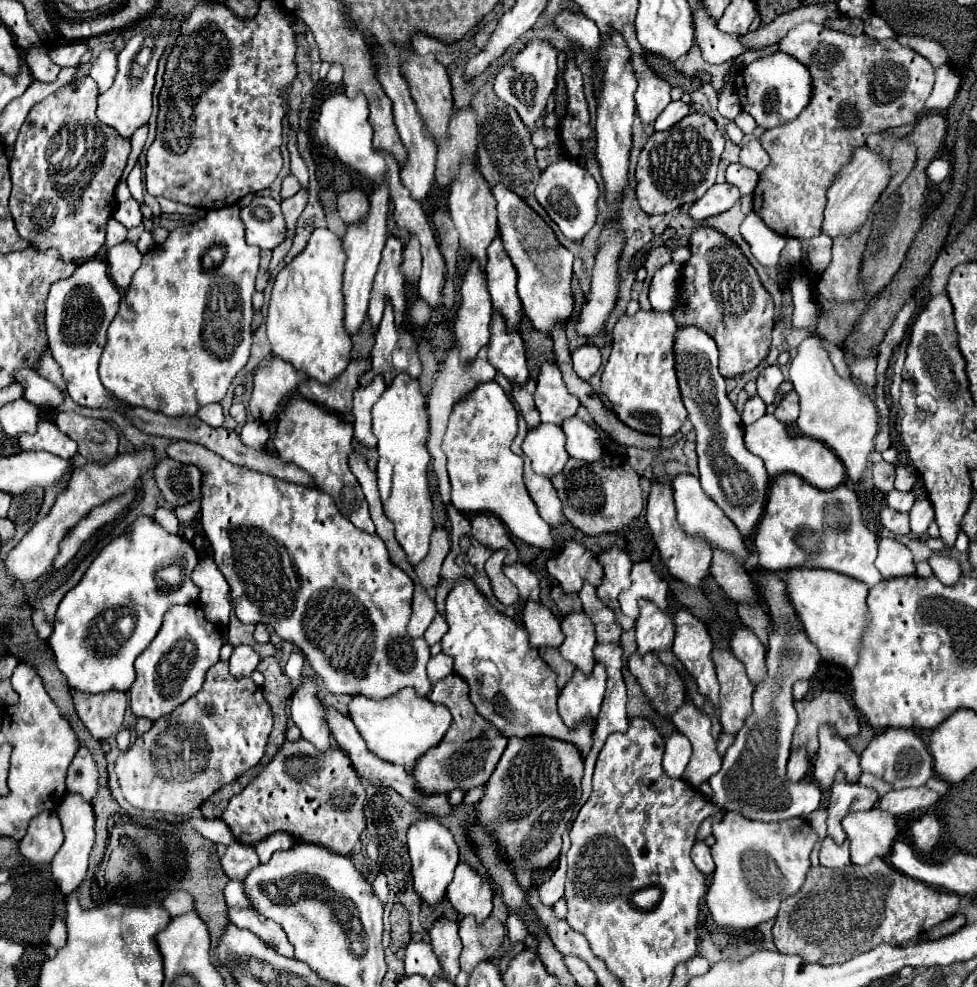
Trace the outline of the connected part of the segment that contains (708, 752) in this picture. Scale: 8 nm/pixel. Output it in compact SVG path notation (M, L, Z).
M686 699L686 703L680 707L676 717L672 719L676 729L684 733L692 743L692 759L686 767L684 781L688 781L692 787L700 787L722 765L722 759L716 753L716 741L710 733L712 731L710 717L700 713L690 703L690 699Z

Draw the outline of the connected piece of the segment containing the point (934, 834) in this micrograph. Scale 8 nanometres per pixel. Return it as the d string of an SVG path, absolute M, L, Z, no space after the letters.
M924 815L920 821L916 821L912 825L912 835L914 835L916 847L920 847L922 851L932 851L940 839L938 819L932 815Z

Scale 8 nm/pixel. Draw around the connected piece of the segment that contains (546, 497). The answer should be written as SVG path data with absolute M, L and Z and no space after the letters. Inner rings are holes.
M524 459L524 483L530 491L530 497L536 499L536 505L538 505L544 521L548 521L550 527L564 525L566 517L562 513L562 503L556 495L556 489L552 487L552 483L546 477L540 477L532 471L528 459Z

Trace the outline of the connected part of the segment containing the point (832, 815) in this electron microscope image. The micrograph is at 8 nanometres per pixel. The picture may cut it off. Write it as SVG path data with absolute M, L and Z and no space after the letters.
M836 773L836 781L830 789L828 799L828 837L836 843L844 843L846 833L842 829L842 817L850 811L866 811L872 809L878 801L878 793L860 783L848 783L844 773Z

